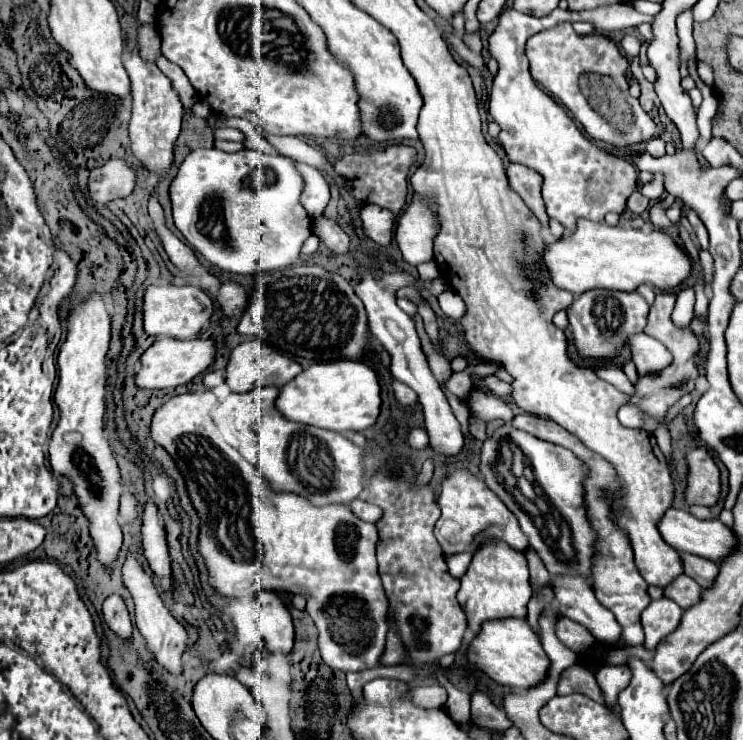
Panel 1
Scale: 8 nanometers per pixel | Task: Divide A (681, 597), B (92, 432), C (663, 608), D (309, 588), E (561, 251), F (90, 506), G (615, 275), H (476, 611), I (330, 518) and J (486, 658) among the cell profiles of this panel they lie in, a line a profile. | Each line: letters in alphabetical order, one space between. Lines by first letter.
A
B F
C
D I
E G
H
J

